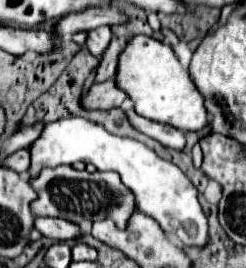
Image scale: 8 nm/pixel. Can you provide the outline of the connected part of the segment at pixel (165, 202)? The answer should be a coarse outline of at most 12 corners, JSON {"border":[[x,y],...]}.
{"border":[[47,123],[29,175],[93,163],[183,245],[207,243],[197,189],[143,141]]}

